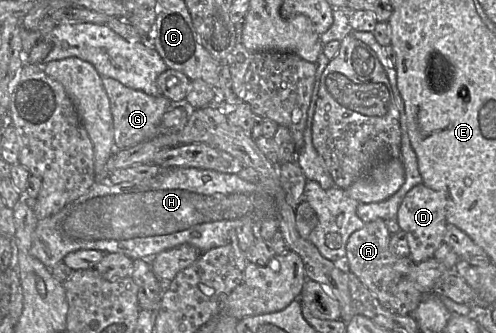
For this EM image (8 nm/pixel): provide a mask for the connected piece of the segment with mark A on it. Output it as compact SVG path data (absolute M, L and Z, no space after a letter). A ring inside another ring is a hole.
M381 218L365 223L348 238L345 264L385 308L399 315L411 315L424 297L410 280L412 266L417 263L410 257L399 257L390 250L391 235L385 220Z

